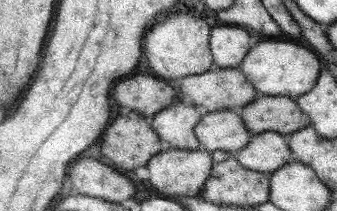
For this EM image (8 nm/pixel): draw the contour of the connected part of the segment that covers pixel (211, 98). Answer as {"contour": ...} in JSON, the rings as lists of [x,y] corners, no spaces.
{"contour":[[[212,68],[199,75],[182,78],[180,93],[203,111],[243,107],[258,93],[238,68]]]}

